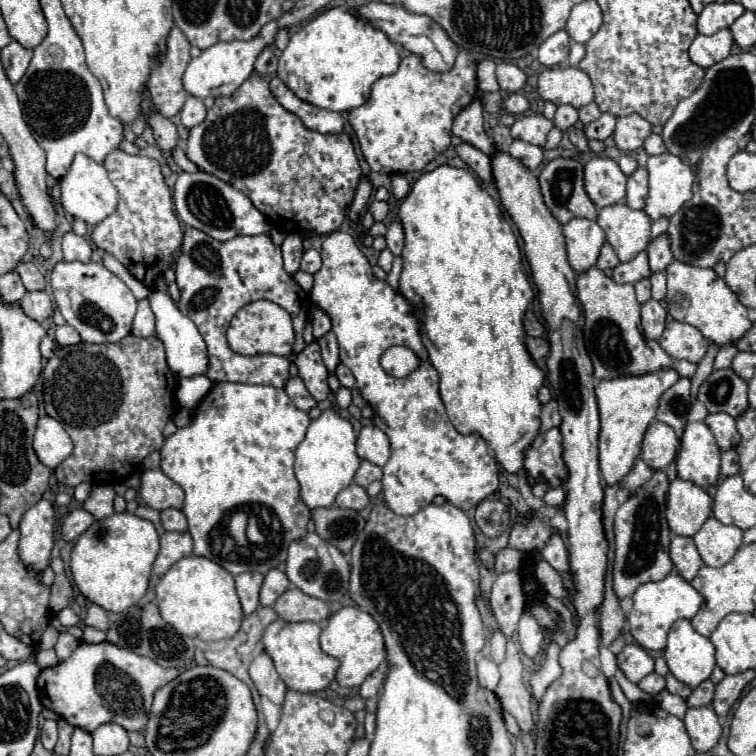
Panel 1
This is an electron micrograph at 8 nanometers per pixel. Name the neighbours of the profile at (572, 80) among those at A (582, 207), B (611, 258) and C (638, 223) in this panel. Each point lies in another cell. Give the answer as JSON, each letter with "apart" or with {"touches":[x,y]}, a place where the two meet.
{"A":"apart","B":"apart","C":"apart"}

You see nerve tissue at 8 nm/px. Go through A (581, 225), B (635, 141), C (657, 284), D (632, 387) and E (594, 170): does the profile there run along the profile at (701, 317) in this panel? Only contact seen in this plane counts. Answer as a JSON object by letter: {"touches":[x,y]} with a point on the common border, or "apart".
{"A":"apart","B":"apart","C":{"touches":[666,285]},"D":"apart","E":"apart"}

